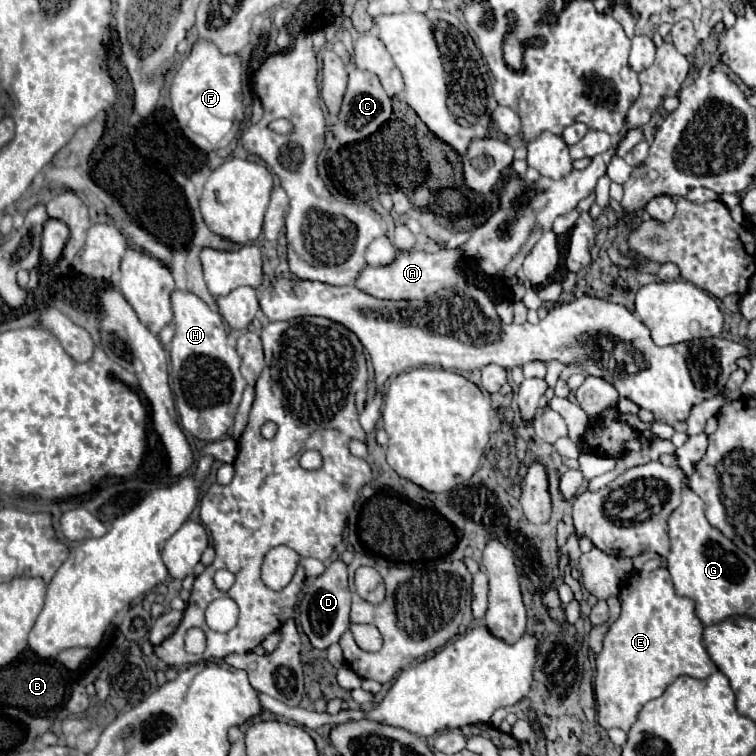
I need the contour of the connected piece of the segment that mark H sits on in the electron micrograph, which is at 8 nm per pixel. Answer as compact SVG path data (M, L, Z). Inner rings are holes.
M175 290L171 296L175 336L171 342L171 388L175 406L181 416L181 426L205 442L219 440L229 426L233 426L235 412L245 390L245 380L239 372L241 358L233 346L229 346L223 318L211 310L203 300L187 290ZM207 426L209 432L201 434L199 428Z

